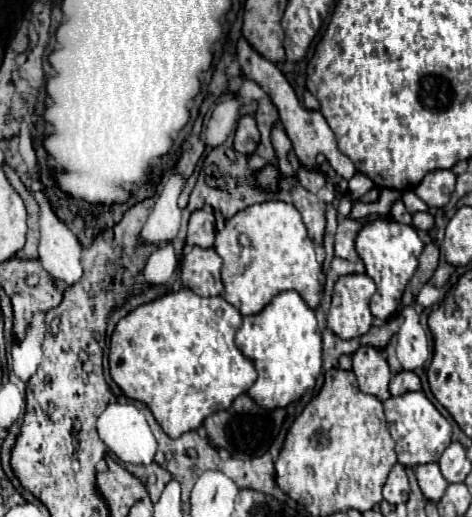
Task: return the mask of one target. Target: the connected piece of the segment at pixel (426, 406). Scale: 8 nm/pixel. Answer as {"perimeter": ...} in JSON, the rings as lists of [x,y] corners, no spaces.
{"perimeter":[[[405,392],[389,398],[385,404],[387,428],[395,440],[397,460],[403,466],[421,466],[437,462],[443,450],[451,444],[451,424],[439,414],[439,410],[427,400],[423,392]]]}

